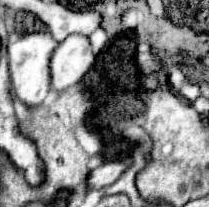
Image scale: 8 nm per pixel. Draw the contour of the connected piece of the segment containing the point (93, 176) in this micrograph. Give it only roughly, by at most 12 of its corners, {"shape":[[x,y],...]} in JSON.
{"shape":[[104,162],[88,176],[90,190],[114,184],[128,166]]}

